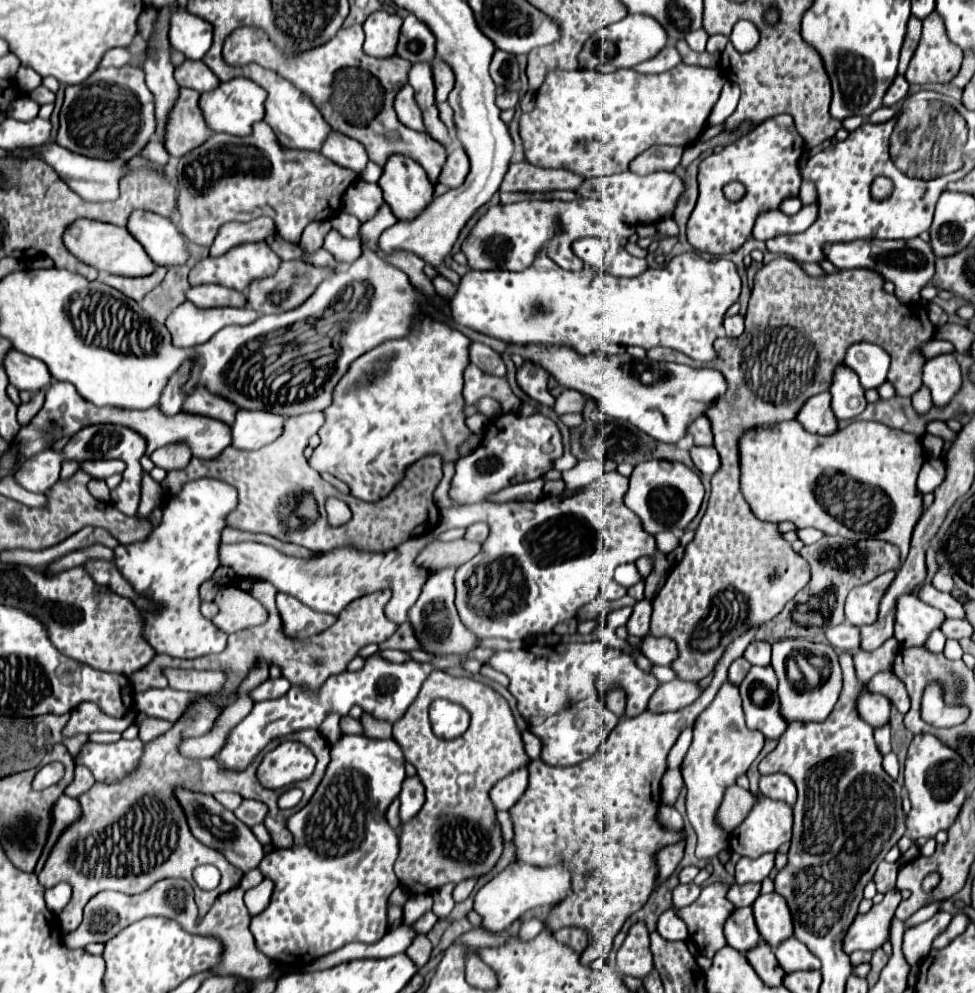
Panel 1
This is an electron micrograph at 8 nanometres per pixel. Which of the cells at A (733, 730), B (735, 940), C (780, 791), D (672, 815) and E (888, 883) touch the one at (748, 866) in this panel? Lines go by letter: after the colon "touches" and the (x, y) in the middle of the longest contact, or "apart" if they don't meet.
A: apart
B: apart
C: apart
D: apart
E: apart

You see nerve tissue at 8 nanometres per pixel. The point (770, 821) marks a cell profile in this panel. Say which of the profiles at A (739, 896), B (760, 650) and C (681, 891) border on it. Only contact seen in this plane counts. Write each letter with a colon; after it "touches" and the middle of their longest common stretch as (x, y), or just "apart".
A: apart
B: apart
C: apart

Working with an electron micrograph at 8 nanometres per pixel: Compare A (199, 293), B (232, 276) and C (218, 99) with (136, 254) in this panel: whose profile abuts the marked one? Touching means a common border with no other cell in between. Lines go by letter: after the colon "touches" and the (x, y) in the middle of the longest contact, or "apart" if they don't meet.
A: apart
B: apart
C: apart

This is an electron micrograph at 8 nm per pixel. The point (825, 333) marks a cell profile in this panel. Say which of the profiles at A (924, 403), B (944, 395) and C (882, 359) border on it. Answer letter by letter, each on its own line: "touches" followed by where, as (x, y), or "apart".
A: touches (917, 389)
B: touches (921, 371)
C: touches (877, 345)

